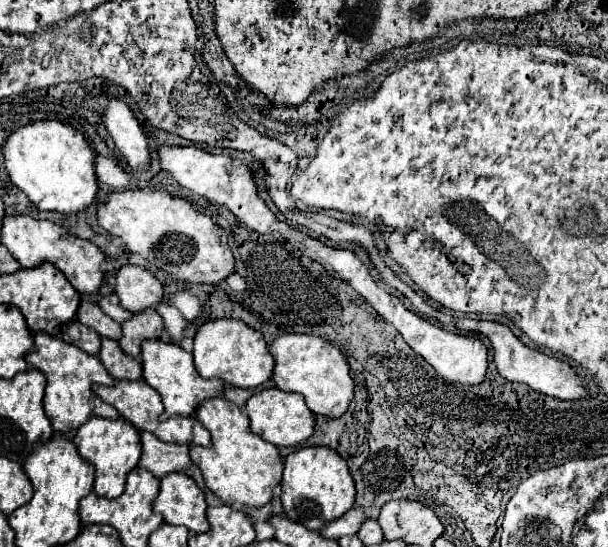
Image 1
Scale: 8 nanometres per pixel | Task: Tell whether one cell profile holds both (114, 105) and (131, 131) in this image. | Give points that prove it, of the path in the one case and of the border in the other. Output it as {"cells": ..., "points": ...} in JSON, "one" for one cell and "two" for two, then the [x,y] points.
{"cells":"one","points":[[123,118]]}

